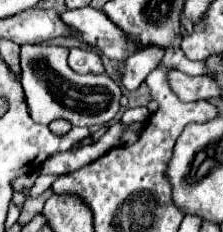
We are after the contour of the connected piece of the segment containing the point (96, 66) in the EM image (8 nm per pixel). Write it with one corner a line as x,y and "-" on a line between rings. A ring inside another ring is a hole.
71,48
69,50
69,66
79,74
103,74
101,56
85,50
85,48

